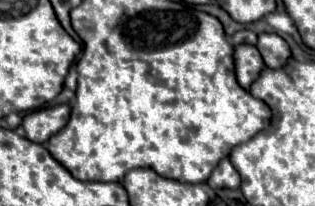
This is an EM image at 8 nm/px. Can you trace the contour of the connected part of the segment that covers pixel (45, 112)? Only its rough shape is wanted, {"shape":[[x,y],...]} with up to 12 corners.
{"shape":[[67,104],[23,116],[25,134],[43,144],[67,124]]}

